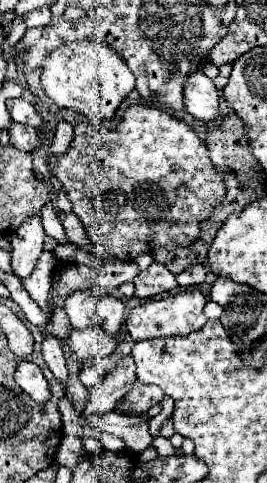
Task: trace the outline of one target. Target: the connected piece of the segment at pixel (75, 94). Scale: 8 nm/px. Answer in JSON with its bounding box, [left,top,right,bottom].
[42,41,134,121]

